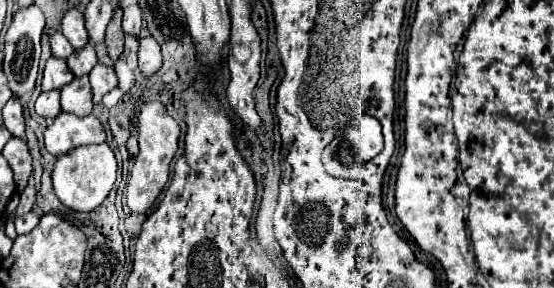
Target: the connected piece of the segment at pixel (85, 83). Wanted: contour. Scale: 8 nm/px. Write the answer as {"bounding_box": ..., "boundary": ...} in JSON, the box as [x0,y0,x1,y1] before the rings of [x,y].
{"bounding_box":[61,77,91,117],"boundary":[[[87,77],[73,79],[69,85],[61,89],[61,109],[65,113],[73,113],[77,117],[85,117],[91,113],[91,85]]]}

